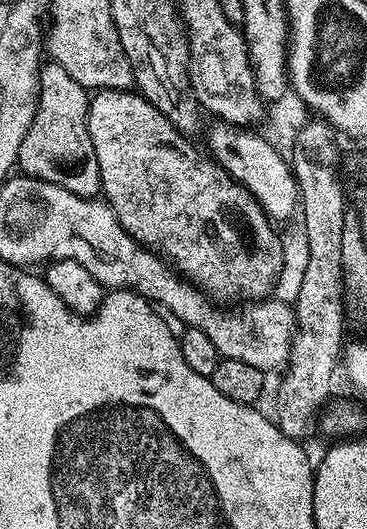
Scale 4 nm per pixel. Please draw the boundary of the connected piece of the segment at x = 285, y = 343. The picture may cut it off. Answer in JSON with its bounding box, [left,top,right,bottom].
[81,230,295,374]

